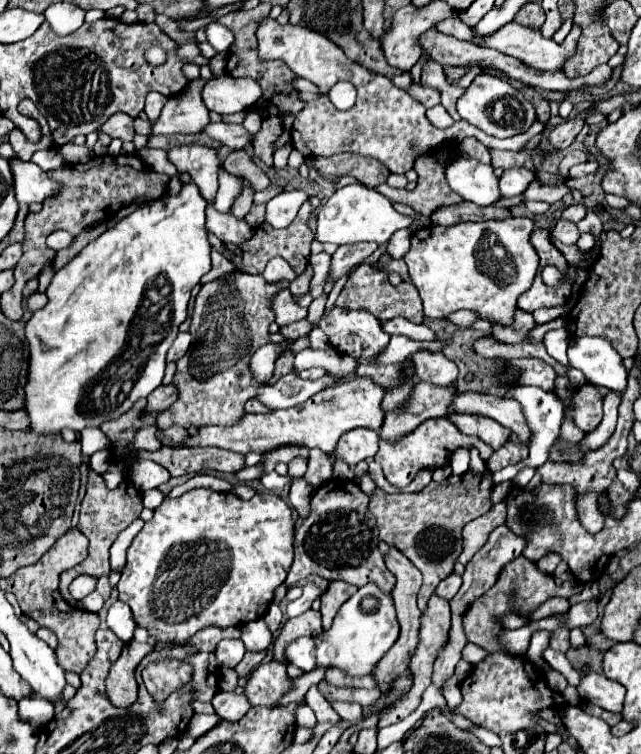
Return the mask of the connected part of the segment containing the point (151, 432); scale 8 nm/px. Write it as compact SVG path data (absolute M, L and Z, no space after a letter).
M149 426L149 428L143 428L143 430L139 430L137 432L137 436L135 436L135 442L133 442L133 448L135 450L157 450L157 448L161 448L163 444L161 444L159 440L159 428L157 426Z

